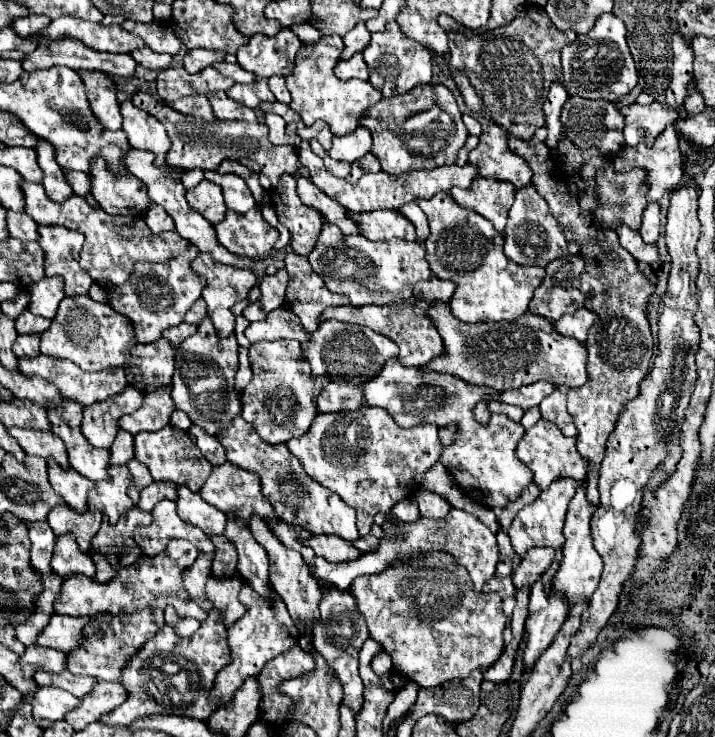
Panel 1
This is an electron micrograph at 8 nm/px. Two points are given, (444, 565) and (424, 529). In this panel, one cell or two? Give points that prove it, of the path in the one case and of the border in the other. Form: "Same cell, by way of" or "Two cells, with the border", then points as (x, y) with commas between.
Two cells, with the border (397, 562), (422, 559), (433, 551), (445, 552), (453, 557), (457, 565), (464, 567), (468, 571), (474, 583), (475, 591)

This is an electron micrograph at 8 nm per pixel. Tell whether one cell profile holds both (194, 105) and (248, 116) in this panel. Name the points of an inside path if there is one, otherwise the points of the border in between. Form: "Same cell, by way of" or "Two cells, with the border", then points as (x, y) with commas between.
Two cells, with the border (207, 95), (210, 106), (214, 111), (214, 116), (216, 116), (217, 119)

